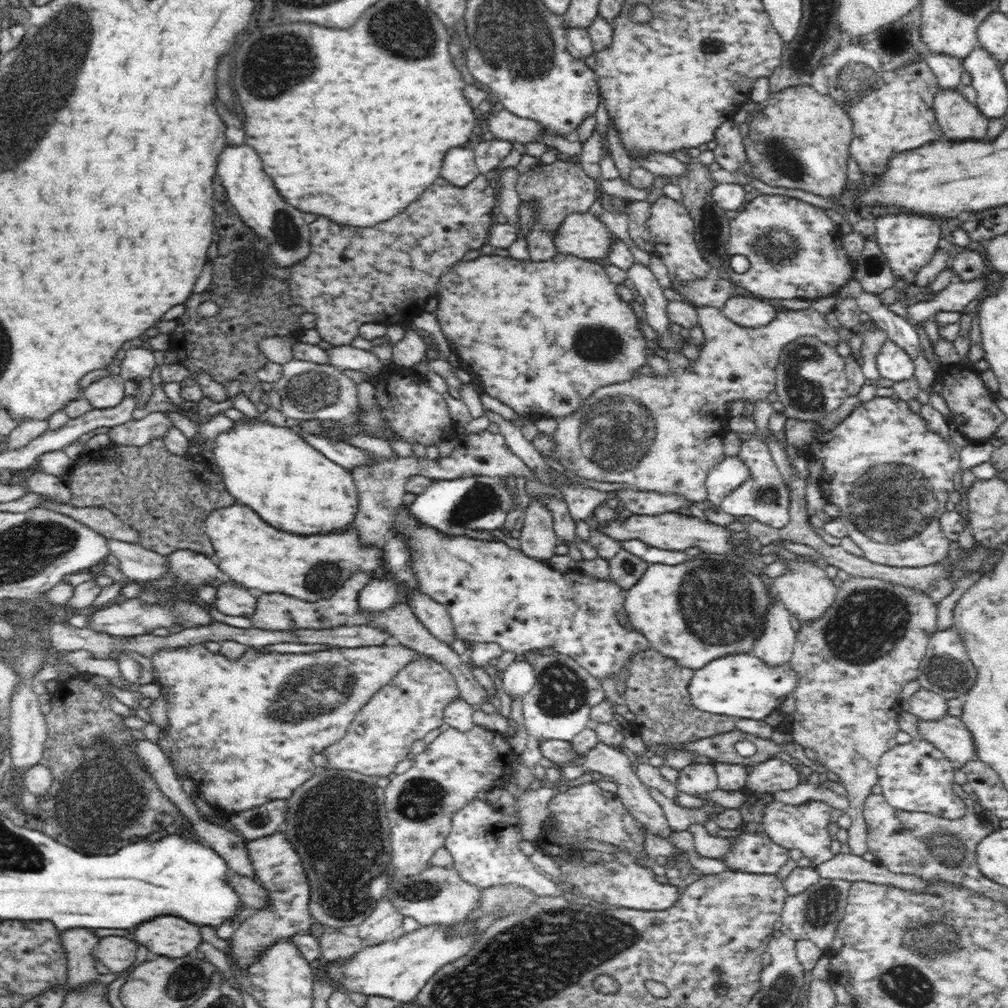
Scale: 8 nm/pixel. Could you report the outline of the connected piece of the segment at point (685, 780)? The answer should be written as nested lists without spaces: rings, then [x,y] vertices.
[[[691,762],[678,771],[678,780],[674,786],[678,791],[707,800],[710,792],[719,789],[719,781],[713,763]]]

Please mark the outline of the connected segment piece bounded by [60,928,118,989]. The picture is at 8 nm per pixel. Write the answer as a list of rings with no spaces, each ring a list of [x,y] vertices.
[[[74,928],[74,930],[60,931],[61,944],[65,948],[67,957],[67,986],[69,988],[77,989],[96,981],[104,983],[108,987],[118,976],[117,973],[112,971],[108,974],[100,974],[96,971],[96,961],[90,953],[90,950],[99,942],[99,938],[96,937],[94,932],[95,930],[90,928]]]

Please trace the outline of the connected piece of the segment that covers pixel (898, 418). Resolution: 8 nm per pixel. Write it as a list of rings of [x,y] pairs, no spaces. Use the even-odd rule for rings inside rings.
[[[896,395],[890,397],[876,397],[874,400],[865,402],[860,407],[856,407],[840,424],[834,429],[823,433],[813,431],[818,422],[804,422],[795,418],[787,418],[785,424],[785,439],[788,451],[793,454],[798,449],[804,449],[812,459],[821,460],[823,473],[818,479],[822,494],[827,502],[839,507],[839,517],[847,523],[848,536],[861,548],[863,556],[873,563],[883,565],[894,565],[895,567],[923,567],[931,564],[942,563],[948,556],[950,541],[945,538],[944,531],[941,530],[940,516],[944,516],[945,504],[948,502],[948,495],[955,490],[954,476],[959,472],[960,453],[952,444],[943,440],[942,436],[928,430],[925,420],[919,413],[912,412],[907,401]]]

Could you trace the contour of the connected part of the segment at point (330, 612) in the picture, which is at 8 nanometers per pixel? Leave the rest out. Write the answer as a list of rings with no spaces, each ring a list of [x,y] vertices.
[[[364,571],[352,573],[344,584],[330,596],[316,602],[306,602],[294,596],[282,593],[257,593],[257,603],[251,622],[254,627],[262,630],[292,631],[299,629],[333,629],[353,623],[357,618],[357,598],[360,589],[368,582],[368,575]]]

